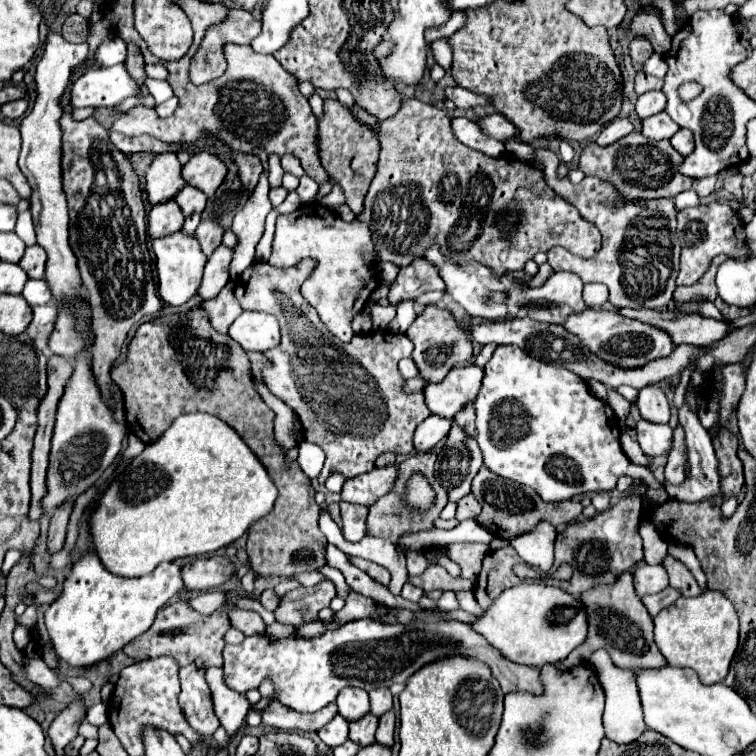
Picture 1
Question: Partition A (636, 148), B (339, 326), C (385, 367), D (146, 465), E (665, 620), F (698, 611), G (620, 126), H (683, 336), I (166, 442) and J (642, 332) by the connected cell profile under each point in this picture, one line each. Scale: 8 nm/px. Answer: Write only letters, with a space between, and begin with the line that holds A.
A
B
C
D I
E F
G
H
J

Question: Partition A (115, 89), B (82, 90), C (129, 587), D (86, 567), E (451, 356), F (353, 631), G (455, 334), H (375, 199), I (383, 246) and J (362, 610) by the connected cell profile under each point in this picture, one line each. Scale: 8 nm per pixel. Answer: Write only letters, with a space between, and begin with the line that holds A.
A B
C D
E G
F
H I
J

